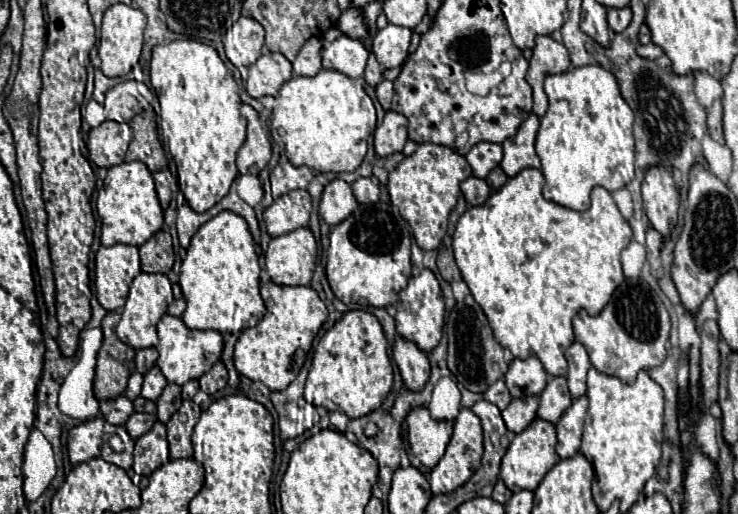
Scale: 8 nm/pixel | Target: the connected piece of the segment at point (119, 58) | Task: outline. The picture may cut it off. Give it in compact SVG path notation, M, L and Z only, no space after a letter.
M114 4L104 12L104 20L102 20L102 30L100 30L100 60L102 66L100 70L104 72L104 76L124 76L128 74L140 58L142 52L142 34L146 28L146 16L132 6L126 4Z

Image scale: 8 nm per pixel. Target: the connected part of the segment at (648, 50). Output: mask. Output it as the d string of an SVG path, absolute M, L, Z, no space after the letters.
M652 43L647 45L638 44L636 48L637 54L644 58L655 59L657 56L660 56L662 53L661 48L654 46Z

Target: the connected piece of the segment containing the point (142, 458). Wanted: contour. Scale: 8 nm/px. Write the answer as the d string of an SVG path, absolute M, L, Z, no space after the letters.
M156 422L150 432L136 440L134 448L134 472L140 476L150 476L156 468L166 464L168 456L168 440L166 440L166 426Z

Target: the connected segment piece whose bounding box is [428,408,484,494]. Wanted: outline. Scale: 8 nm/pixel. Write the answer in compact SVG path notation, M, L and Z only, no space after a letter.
M460 408L460 414L456 416L454 424L454 434L446 446L446 454L438 460L438 464L432 468L428 474L430 488L434 494L448 494L466 484L472 474L480 468L480 458L482 458L484 446L482 446L482 424L480 418L470 410L470 408Z

